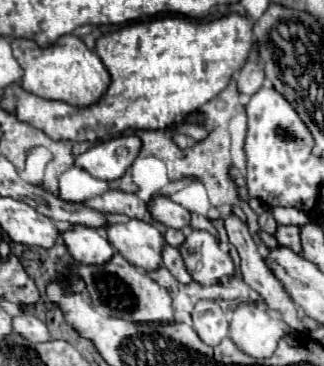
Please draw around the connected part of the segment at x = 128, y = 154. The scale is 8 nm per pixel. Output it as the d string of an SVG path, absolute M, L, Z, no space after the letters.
M136 135L102 141L76 157L76 165L102 181L120 179L138 157L142 141Z

